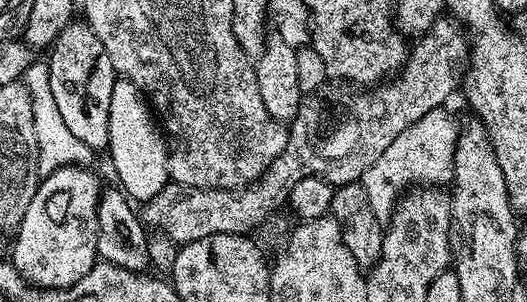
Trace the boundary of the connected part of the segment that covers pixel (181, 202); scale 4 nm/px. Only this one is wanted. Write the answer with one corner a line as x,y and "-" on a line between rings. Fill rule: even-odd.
441,16
432,27
421,34
419,38
415,39
414,45
408,51
408,61
404,63
404,69
400,71
399,75
393,77
391,80
385,81
383,84
377,85
375,89
369,92
364,88
353,88
348,84
325,84
319,90
315,90
312,94
305,94
300,99
300,107
294,116
294,120
287,127
288,143
286,148
280,155
268,165
266,171
257,182
249,182
247,186
243,187
239,192
235,190
189,190
187,188
177,189
176,195
171,194
171,189
165,188
158,196
152,198
149,202
143,203
142,218
149,227
157,226
170,241
175,244
183,244
185,242
193,242
194,240
202,240
202,236
214,236
215,234
248,234
252,232
255,226
260,226
267,220
268,214
272,214
281,205
282,207
288,201
288,193
294,188
294,184
298,184
298,180
302,180
306,176
318,175
319,178
325,178
327,182
333,184
343,184
346,182
360,182
364,177
366,168
370,168
378,160
378,156
382,156
382,152
386,152
386,148
390,148
390,143
393,142
394,136
398,136
401,132
406,132
406,128
410,128
410,124
414,124
418,120
422,120
422,116
426,116
426,112
431,110
439,110
445,105
444,102
452,93
457,93
458,90
458,75
461,73
462,67
465,65
466,59
470,54
470,39
462,29
459,22
451,16

